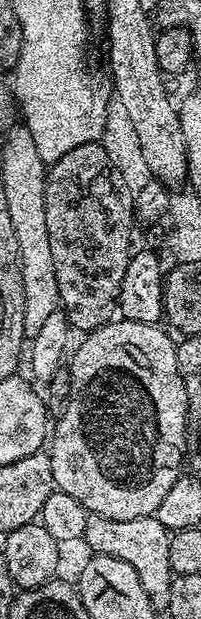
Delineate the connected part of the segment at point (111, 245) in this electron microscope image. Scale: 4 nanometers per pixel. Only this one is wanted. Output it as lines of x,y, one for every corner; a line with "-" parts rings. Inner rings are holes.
98,141
72,147
68,155
53,162
46,170
44,187
45,222
48,229
48,242
52,249
52,262
59,283
60,308
75,330
99,329
115,316
118,308
120,287
124,283
124,271
132,256
130,236
136,230
134,216
135,190
125,173
108,157

